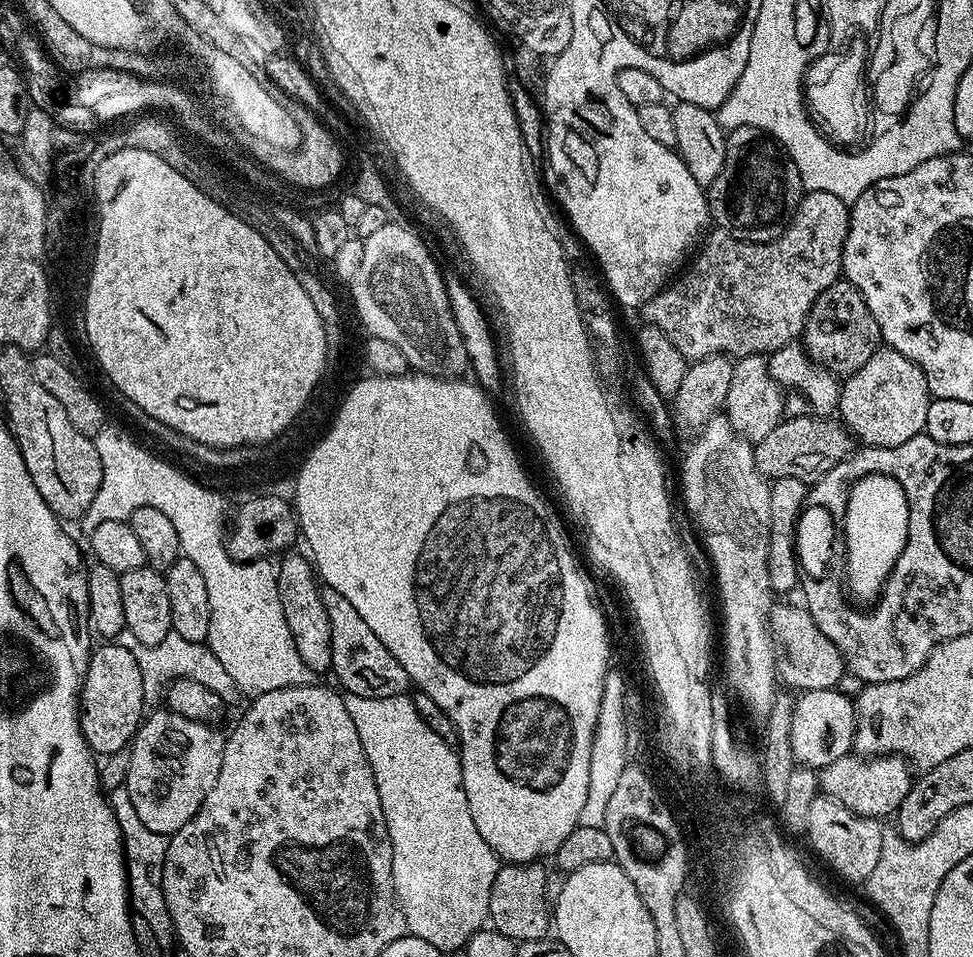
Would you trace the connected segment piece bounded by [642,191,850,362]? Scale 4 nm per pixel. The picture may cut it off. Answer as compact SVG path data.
M805 191L804 195L800 198L800 205L796 207L796 212L783 225L780 236L770 242L766 242L765 244L751 244L739 235L733 234L728 230L709 231L706 239L703 241L702 247L695 253L695 256L697 255L696 261L694 261L694 256L691 263L671 283L663 288L654 299L649 300L647 304L643 305L642 313L644 312L645 316L643 319L649 324L658 326L658 330L662 330L662 334L666 334L666 338L670 338L670 342L674 342L674 346L678 346L679 352L690 362L704 359L710 355L725 355L729 358L739 358L741 356L767 357L782 346L793 343L803 333L804 323L814 306L814 302L818 298L818 294L822 294L822 290L826 290L826 286L830 286L834 281L841 279L842 269L840 263L842 262L842 250L846 242L846 234L848 233L849 211L849 201L837 198L835 194Z

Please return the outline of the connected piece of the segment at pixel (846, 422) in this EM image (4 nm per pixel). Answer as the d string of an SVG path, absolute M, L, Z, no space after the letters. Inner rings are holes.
M881 346L876 349L874 354L870 354L870 362L866 362L866 366L862 366L853 376L849 376L843 381L838 416L844 427L861 445L870 448L902 446L902 442L910 442L910 438L924 432L926 410L930 410L933 399L920 367L914 362L910 362L910 358L906 358L906 354L898 354L898 350Z

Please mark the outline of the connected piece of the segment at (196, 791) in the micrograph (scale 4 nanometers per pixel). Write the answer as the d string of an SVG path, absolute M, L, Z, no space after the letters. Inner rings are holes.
M161 710L147 717L141 723L136 735L130 741L130 770L123 787L127 788L130 800L138 809L138 814L150 830L171 837L178 831L202 806L206 794L210 794L214 782L218 782L218 770L222 770L222 750L224 749L225 733L215 732L217 729L200 720L182 718L178 714Z

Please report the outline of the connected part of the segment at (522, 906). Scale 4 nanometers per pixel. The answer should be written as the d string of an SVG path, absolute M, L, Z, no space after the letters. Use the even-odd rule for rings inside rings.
M501 863L496 869L494 886L490 886L490 910L488 919L491 927L514 941L542 940L549 935L554 924L550 904L546 900L546 876L549 869L543 863Z

